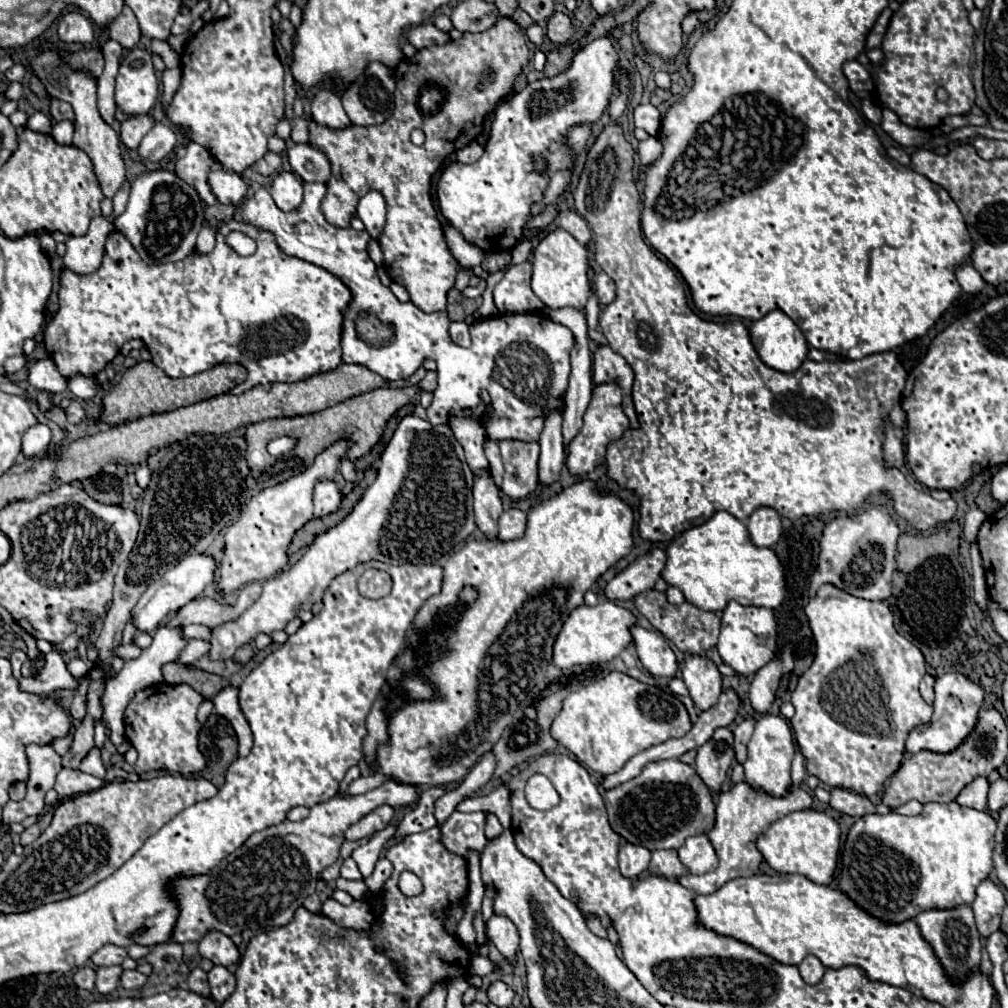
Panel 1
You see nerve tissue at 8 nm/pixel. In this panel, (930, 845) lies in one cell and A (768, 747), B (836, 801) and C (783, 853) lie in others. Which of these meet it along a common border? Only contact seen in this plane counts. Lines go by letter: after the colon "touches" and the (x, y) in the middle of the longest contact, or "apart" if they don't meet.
A: apart
B: touches (865, 814)
C: touches (839, 862)

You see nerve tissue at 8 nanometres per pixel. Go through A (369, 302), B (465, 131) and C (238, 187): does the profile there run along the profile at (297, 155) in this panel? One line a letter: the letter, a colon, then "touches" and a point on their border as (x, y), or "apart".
A: touches (314, 182)
B: touches (325, 156)
C: apart

